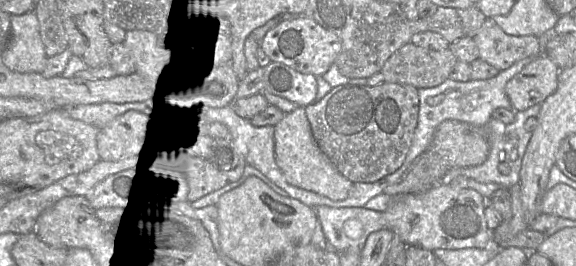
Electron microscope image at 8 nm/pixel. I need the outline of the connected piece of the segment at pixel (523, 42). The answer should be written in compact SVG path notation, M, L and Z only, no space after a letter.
M492 18L485 19L473 39L478 48L479 58L499 71L540 52L537 36L509 35Z

